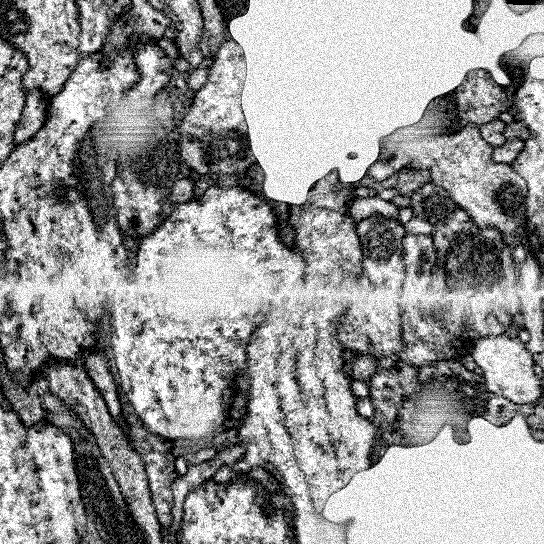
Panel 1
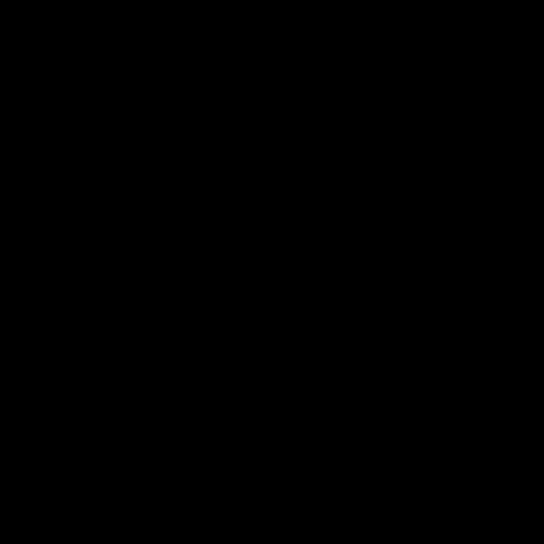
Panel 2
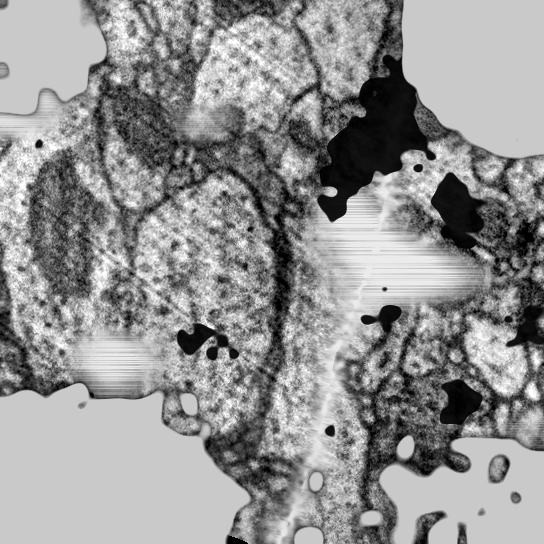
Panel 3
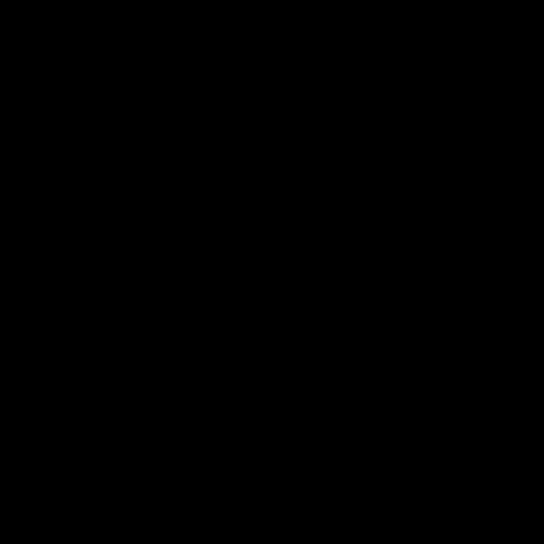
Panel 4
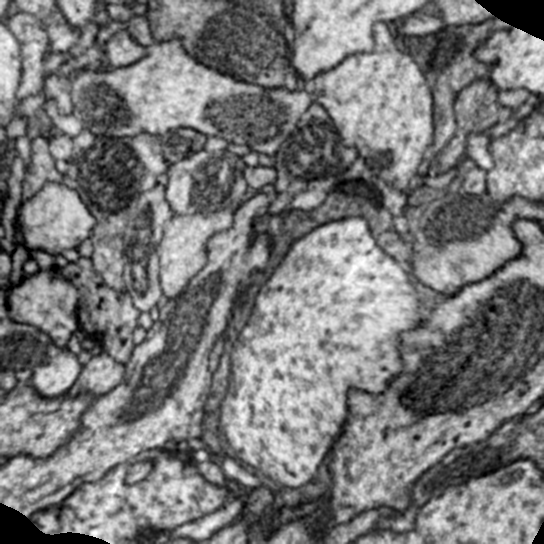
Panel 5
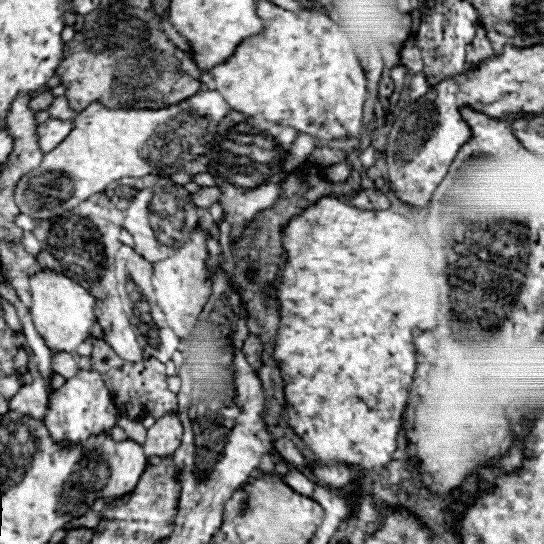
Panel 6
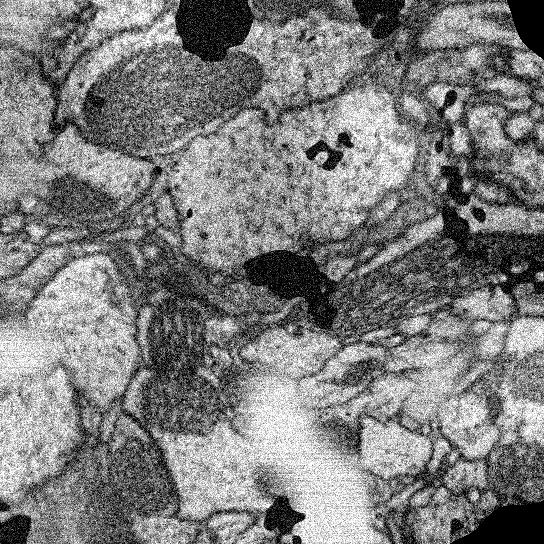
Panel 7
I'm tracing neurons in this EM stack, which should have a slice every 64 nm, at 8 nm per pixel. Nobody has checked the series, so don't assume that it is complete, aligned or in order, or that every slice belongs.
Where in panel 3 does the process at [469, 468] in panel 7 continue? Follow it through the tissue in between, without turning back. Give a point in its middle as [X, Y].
[529, 422]

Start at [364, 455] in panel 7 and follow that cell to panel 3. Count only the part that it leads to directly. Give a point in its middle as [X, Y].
[498, 352]

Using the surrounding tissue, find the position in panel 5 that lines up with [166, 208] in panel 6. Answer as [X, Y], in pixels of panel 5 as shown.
[218, 172]

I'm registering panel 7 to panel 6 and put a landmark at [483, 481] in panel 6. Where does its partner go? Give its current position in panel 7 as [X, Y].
[338, 7]

